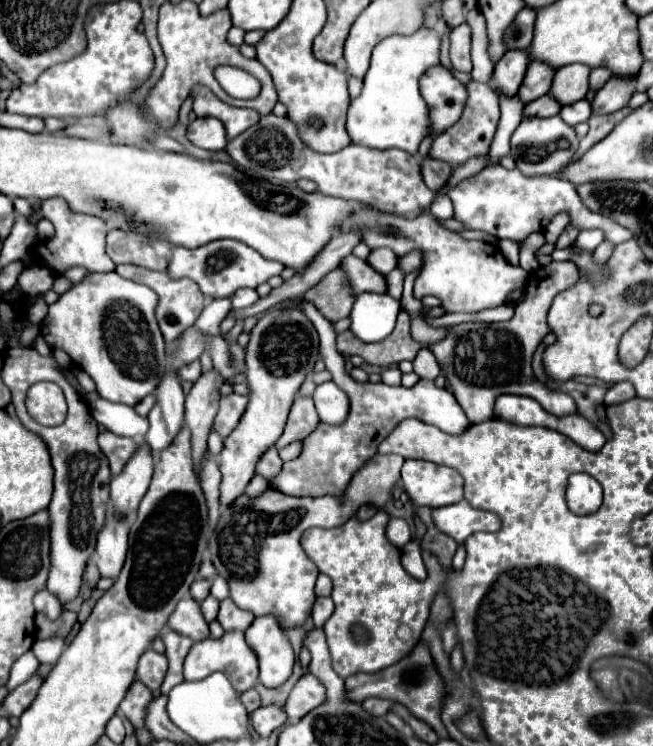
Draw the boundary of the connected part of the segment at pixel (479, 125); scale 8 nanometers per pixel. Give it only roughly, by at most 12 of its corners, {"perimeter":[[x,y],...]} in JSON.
{"perimeter":[[469,80],[461,118],[429,156],[459,166],[487,154],[499,124],[499,96]]}

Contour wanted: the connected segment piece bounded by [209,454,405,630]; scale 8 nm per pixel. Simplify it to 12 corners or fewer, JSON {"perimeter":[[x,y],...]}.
{"perimeter":[[375,454],[347,496],[275,490],[221,508],[211,562],[231,600],[285,630],[315,602],[307,528],[385,510],[405,458]]}

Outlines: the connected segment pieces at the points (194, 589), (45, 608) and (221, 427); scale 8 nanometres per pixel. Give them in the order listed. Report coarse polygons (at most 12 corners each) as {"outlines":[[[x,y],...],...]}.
{"outlines":[[[195,580],[191,598],[203,602],[209,596],[211,580]],[[43,590],[35,596],[35,610],[45,616],[59,616],[59,600]],[[247,396],[221,398],[215,430],[229,436],[239,424]]]}

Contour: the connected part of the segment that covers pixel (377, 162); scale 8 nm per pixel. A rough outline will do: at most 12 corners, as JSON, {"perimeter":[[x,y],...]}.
{"perimeter":[[287,116],[225,150],[249,176],[419,216],[435,194],[419,158],[355,144],[319,154]]}

